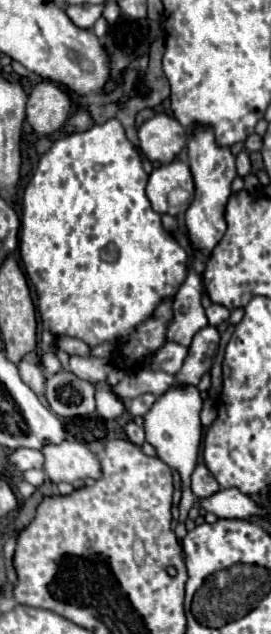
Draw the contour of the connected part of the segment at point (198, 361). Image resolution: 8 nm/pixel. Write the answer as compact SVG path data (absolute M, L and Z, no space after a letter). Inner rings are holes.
M205 326L195 334L189 350L191 358L183 364L183 368L175 374L175 386L199 386L201 376L209 370L211 358L217 354L219 348L219 332L213 326Z

